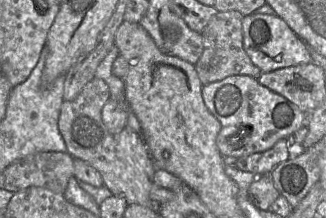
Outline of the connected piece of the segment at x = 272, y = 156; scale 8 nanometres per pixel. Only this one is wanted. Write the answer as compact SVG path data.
M279 140L271 149L237 159L235 166L255 175L270 175L280 163L289 160L292 154L288 151L287 140Z

